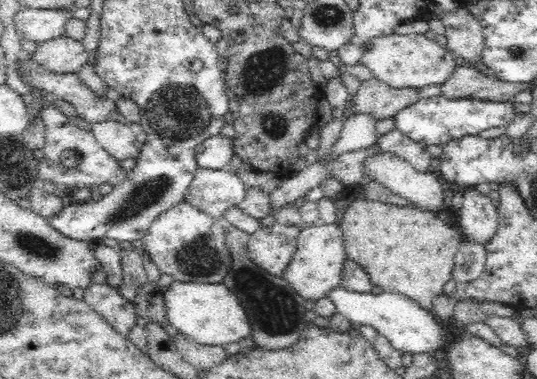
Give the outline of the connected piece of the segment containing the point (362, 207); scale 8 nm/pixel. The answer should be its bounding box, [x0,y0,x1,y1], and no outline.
[338,196,462,311]

